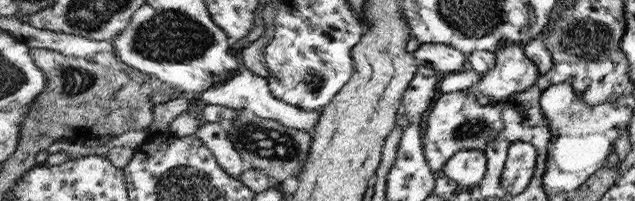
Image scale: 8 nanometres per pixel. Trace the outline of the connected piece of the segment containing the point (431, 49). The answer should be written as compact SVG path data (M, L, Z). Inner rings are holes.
M421 44L413 53L422 67L436 70L441 75L467 68L467 54L450 44Z

